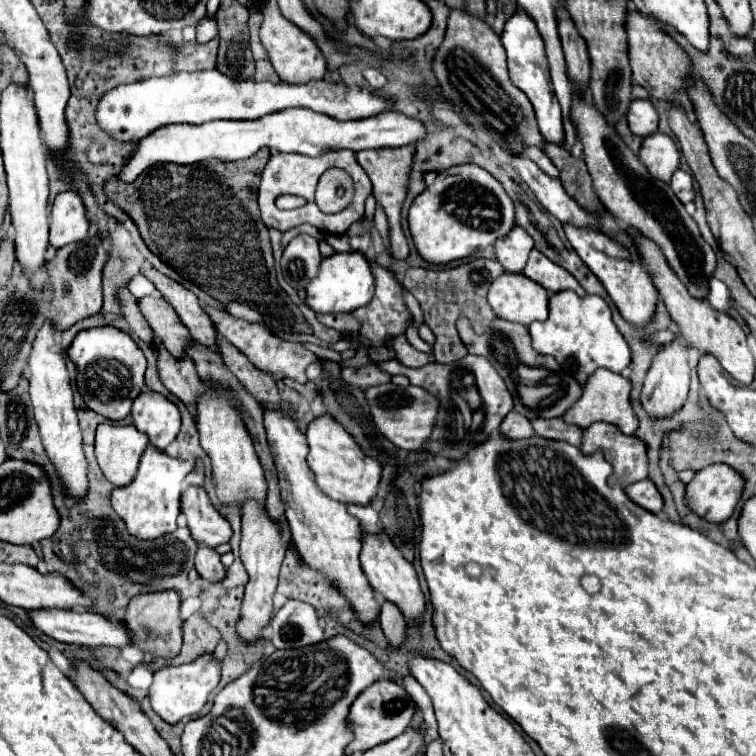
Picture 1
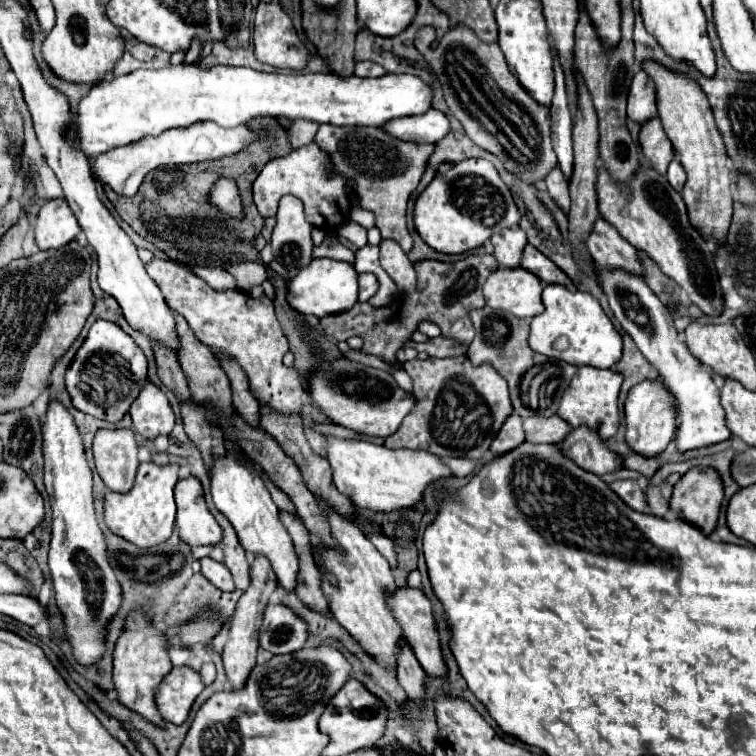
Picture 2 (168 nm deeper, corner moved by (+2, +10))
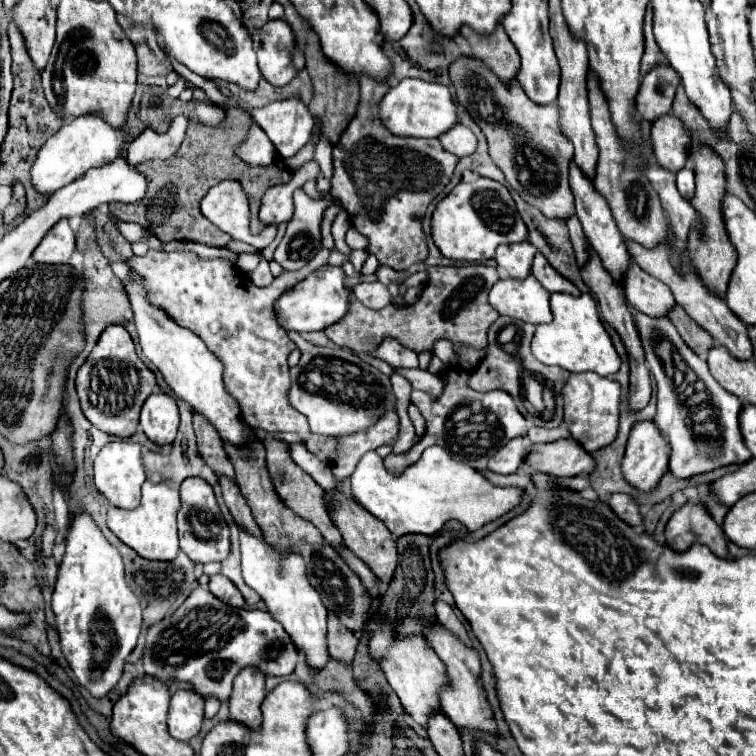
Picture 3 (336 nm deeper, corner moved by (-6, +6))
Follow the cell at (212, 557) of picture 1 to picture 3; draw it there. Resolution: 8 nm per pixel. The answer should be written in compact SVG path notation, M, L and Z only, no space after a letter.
M223 574L211 576L211 580L209 580L209 590L211 590L219 600L223 600L223 602L229 604L229 606L237 606L237 608L245 606L245 600L243 600L241 592L239 592L239 590L235 588L235 584L233 584L229 578L225 578Z

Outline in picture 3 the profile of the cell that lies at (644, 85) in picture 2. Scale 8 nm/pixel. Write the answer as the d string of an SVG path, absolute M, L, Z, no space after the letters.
M655 66L641 82L641 88L635 96L637 114L653 122L659 116L665 116L671 110L675 88L679 84L679 76L669 66Z

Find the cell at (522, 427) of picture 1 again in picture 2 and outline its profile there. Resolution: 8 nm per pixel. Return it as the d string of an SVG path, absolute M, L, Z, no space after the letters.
M513 414L513 416L509 416L509 420L505 420L501 432L493 440L491 454L493 454L493 458L503 456L503 454L511 452L513 448L517 448L519 444L523 444L523 442L525 442L525 434L523 434L521 418L517 414Z

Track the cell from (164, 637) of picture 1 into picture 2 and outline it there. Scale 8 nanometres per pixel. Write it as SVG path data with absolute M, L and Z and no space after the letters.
M135 612L133 616L129 616L127 628L125 628L123 636L119 638L115 652L113 652L113 686L117 692L119 704L141 714L147 722L163 728L165 722L155 706L155 692L157 692L159 684L163 682L163 678L171 672L171 668L173 666L169 662L163 632L155 630L151 626L149 618L141 612Z

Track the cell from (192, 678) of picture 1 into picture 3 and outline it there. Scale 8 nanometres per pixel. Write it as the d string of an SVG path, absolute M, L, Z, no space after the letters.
M177 690L171 698L167 718L171 736L189 742L189 738L193 738L201 728L203 710L205 710L203 696L197 696L197 692L193 690Z

